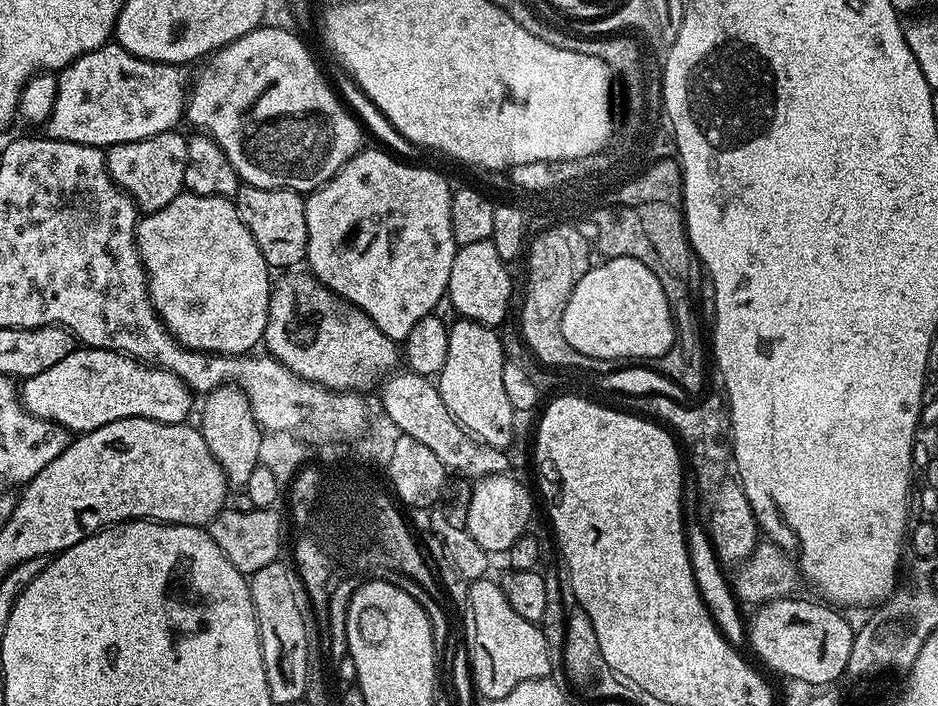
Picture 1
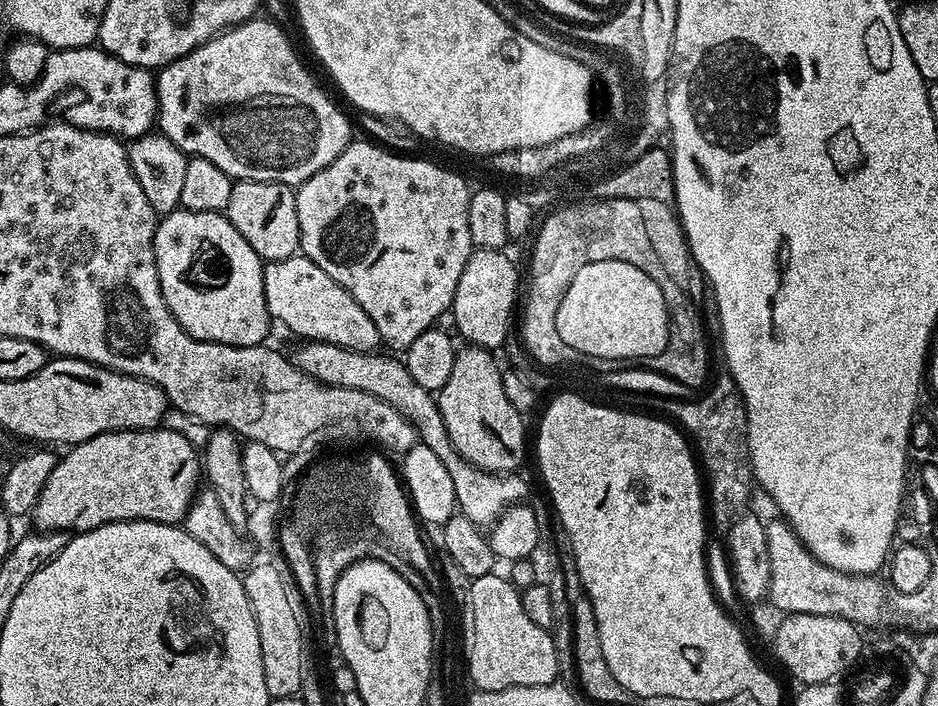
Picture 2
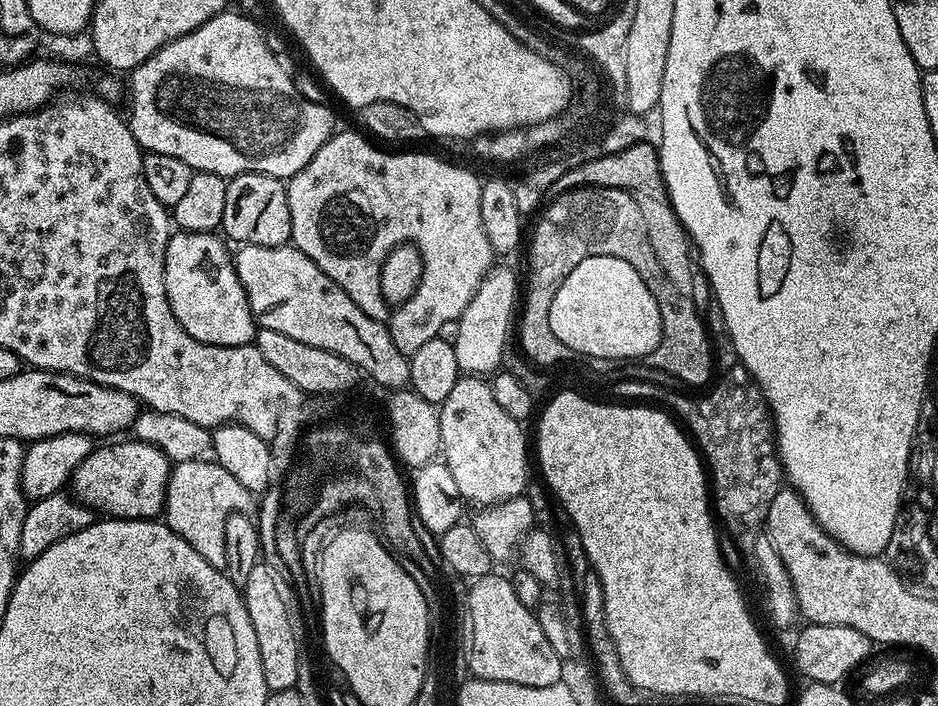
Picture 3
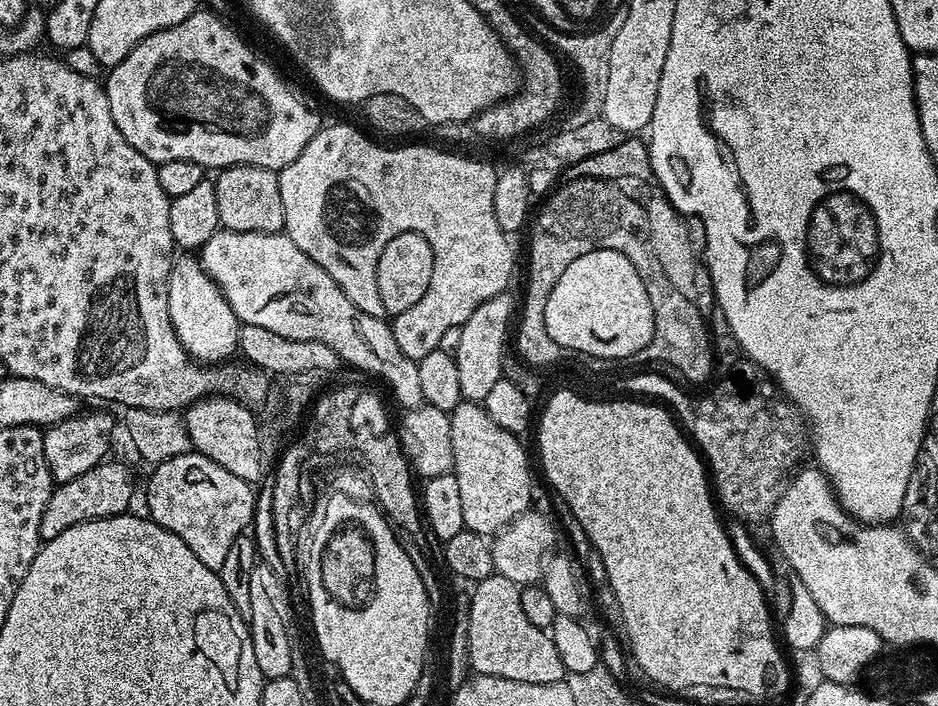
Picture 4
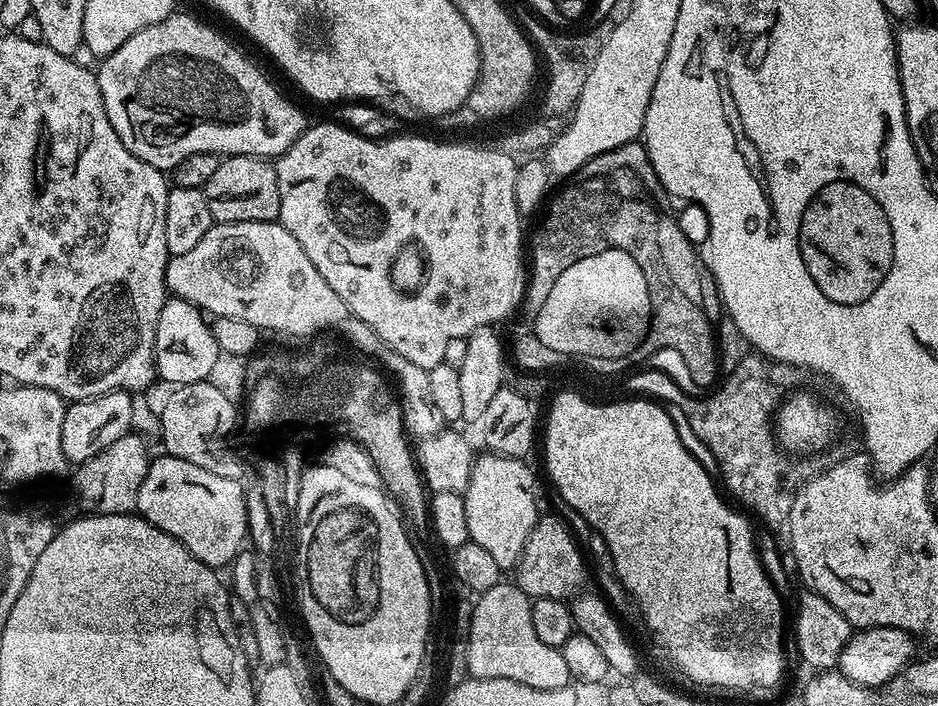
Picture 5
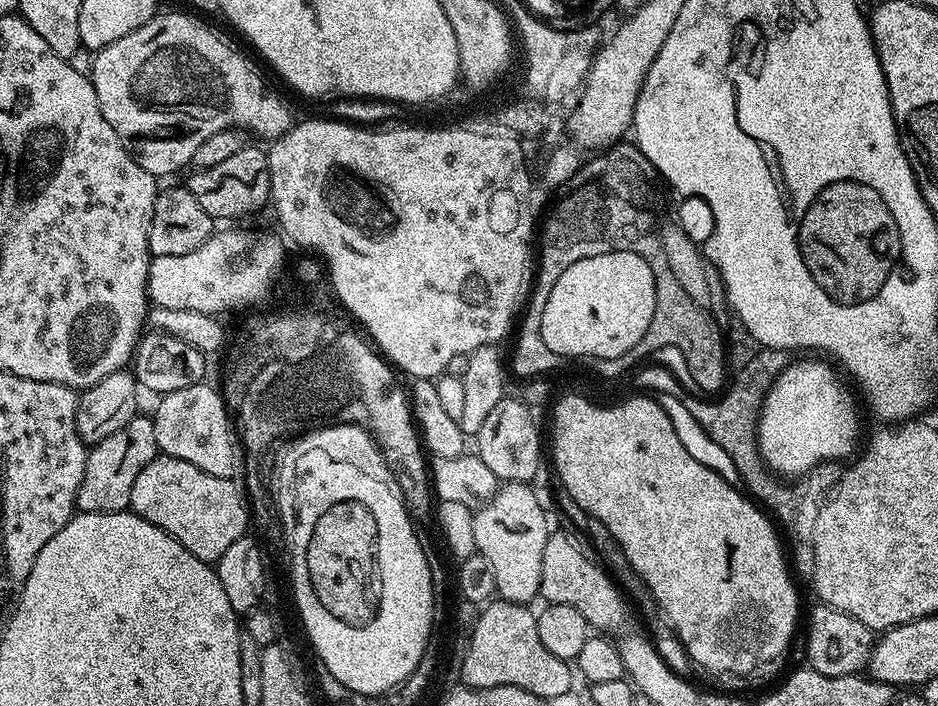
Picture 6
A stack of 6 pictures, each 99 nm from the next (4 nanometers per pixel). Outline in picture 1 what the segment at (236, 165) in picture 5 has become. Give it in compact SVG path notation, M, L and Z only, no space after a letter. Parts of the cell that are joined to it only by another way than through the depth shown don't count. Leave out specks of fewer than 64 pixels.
M242 186L236 192L234 203L246 230L254 234L262 258L266 258L269 269L288 270L305 259L308 255L308 235L306 234L305 197L289 188L254 188Z

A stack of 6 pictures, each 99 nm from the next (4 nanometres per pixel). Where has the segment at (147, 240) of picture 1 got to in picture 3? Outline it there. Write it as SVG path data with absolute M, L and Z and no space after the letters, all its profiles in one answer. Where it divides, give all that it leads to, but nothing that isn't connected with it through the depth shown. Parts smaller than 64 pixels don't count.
M173 231L169 235L166 246L164 281L166 282L168 301L173 314L176 315L176 322L184 327L186 334L190 334L203 344L242 346L255 341L258 325L252 317L250 302L246 298L246 290L236 273L236 261L233 253L231 251L228 253L227 246L229 247L216 232Z

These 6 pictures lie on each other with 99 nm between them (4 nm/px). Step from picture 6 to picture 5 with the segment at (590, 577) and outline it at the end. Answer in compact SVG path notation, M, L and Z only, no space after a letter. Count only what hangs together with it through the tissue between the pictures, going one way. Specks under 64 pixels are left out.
M541 515L520 552L520 559L514 569L515 583L532 600L554 598L567 601L583 585L580 583L584 580L584 564L586 568L581 545L579 548L575 542L573 533L559 515Z

